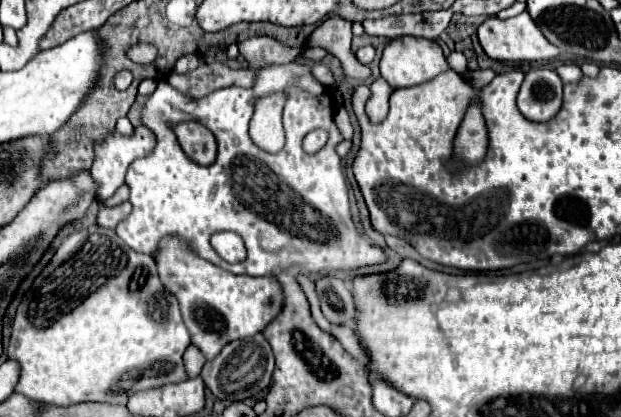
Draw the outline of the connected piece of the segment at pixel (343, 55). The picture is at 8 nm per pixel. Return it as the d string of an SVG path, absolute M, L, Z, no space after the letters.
M331 16L319 24L309 38L309 46L325 48L329 54L337 56L345 74L351 78L365 80L371 74L371 70L357 62L355 54L351 52L351 22L341 16Z

